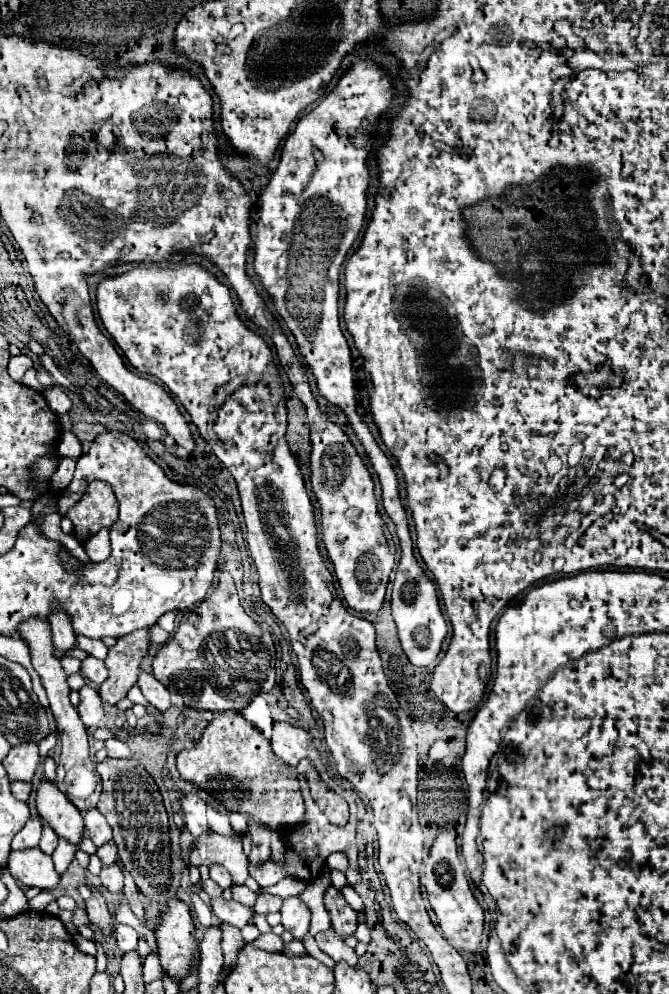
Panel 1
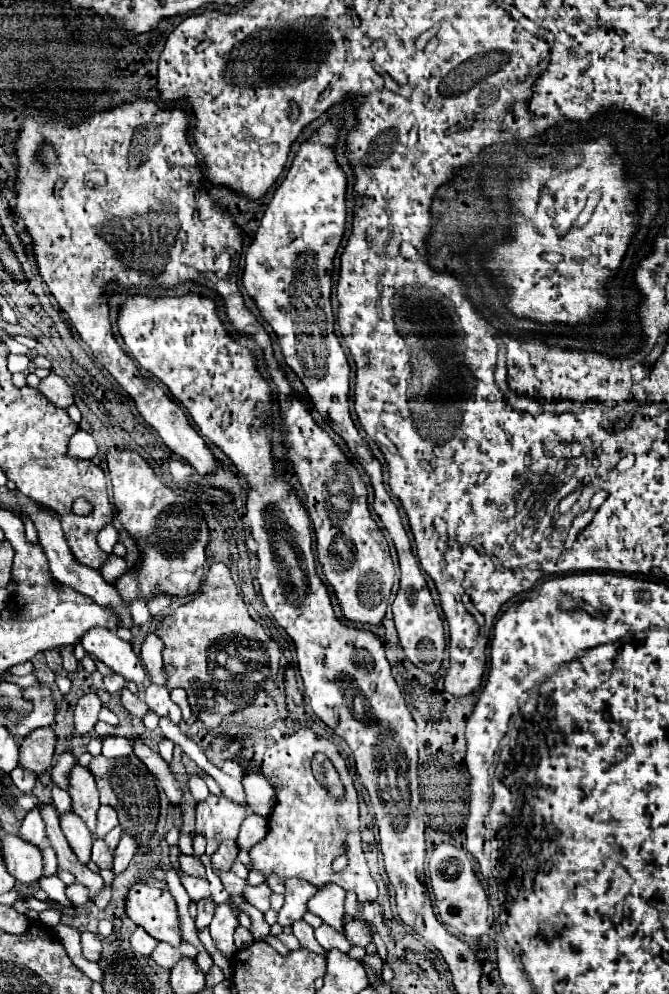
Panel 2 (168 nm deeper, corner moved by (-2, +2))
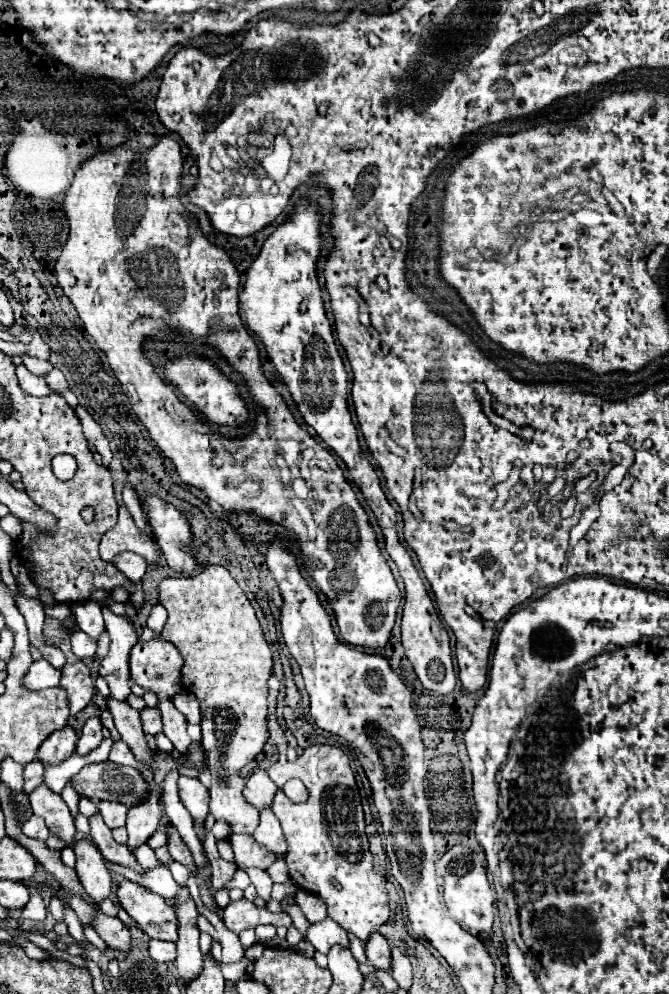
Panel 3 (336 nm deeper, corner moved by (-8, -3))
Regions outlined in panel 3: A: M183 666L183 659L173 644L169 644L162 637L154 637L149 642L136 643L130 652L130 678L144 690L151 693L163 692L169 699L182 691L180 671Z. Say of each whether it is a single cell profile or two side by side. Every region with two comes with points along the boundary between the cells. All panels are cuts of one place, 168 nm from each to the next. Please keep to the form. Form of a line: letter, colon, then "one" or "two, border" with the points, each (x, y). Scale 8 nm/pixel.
A: one

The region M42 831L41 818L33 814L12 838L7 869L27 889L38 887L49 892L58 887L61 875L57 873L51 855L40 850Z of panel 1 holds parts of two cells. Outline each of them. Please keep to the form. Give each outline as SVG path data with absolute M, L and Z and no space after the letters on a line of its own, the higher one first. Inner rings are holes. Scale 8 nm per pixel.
M33 814L24 827L12 838L11 850L19 851L21 849L39 847L42 831L41 818Z
M40 847L11 850L7 869L14 879L22 881L27 889L38 887L44 891L52 891L58 887L60 877L55 869L51 855L44 853Z

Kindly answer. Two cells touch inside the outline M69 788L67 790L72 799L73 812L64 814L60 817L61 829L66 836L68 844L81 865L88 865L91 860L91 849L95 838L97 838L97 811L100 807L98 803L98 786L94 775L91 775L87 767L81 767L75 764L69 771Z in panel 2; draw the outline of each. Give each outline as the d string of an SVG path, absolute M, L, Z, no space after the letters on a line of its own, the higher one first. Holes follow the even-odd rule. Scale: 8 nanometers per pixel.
M75 764L69 772L67 792L72 799L73 813L86 823L93 838L97 838L97 811L101 804L98 803L98 786L94 775L91 775L87 767L78 764Z
M71 812L60 817L60 825L78 861L81 865L88 865L95 838L90 834L86 823L76 813Z

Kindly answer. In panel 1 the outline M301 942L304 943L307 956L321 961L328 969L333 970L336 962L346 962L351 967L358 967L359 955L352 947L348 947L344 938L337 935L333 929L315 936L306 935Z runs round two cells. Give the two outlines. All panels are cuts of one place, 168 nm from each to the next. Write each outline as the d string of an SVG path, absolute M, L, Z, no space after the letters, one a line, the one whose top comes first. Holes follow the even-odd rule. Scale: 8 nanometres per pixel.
M324 931L315 935L315 940L324 953L328 954L335 962L346 962L351 967L358 967L359 955L344 943L344 938L333 931Z
M311 934L306 935L306 937L304 937L304 940L302 940L301 942L304 943L303 945L306 948L305 950L308 953L307 956L314 957L314 959L321 961L322 964L326 965L328 969L333 970L333 968L336 966L336 962L332 958L330 958L328 954L324 953L324 951L318 948L315 936L312 936Z

